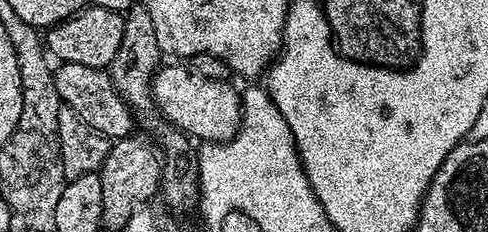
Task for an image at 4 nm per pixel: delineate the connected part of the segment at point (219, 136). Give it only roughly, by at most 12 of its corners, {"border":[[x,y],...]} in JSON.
{"border":[[160,65],[155,106],[203,144],[229,142],[240,91],[186,65]]}

